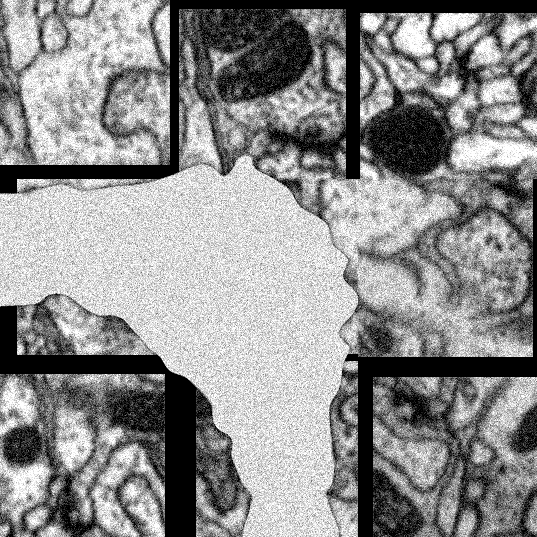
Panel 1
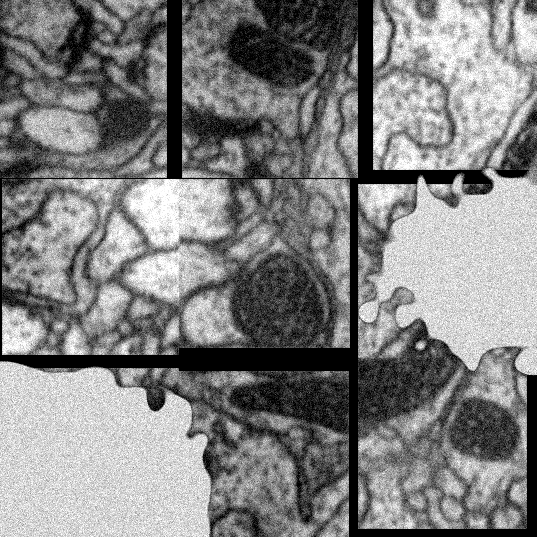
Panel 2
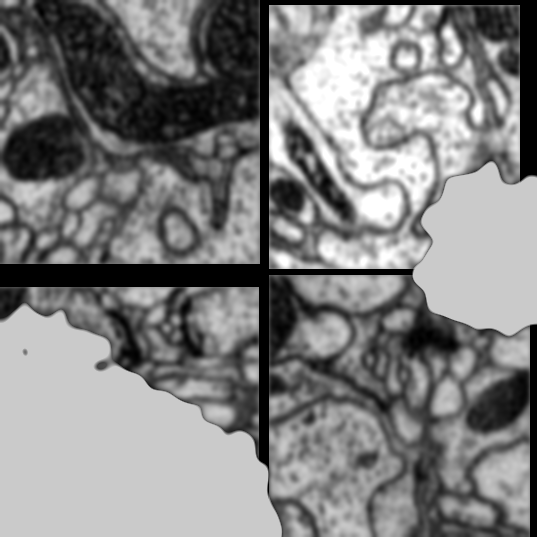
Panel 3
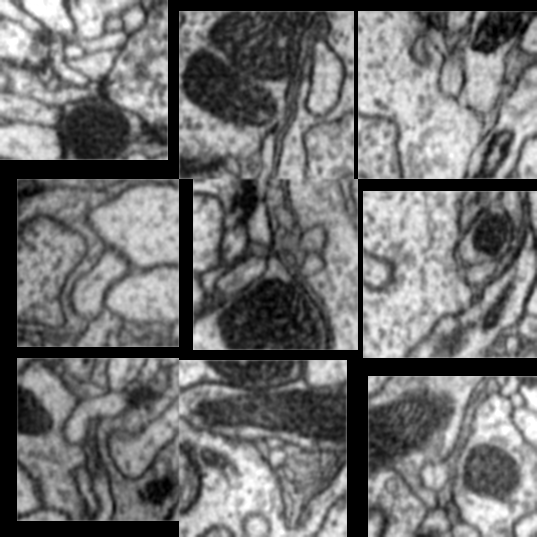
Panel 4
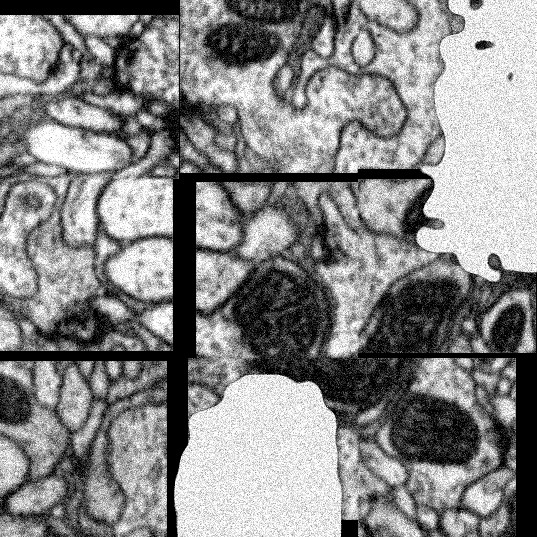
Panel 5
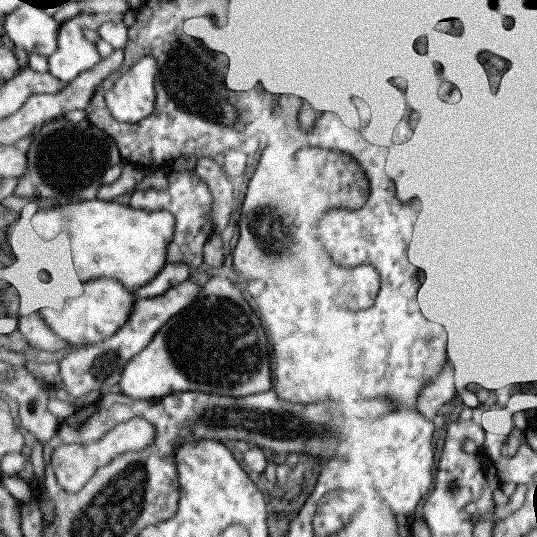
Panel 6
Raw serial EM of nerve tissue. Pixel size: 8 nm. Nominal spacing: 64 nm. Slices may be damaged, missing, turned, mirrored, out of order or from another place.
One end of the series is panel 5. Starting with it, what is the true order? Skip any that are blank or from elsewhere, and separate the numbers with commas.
5, 3, 2, 4, 1, 6

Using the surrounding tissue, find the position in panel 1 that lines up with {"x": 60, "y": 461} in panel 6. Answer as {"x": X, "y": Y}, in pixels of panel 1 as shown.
{"x": 440, "y": 455}

